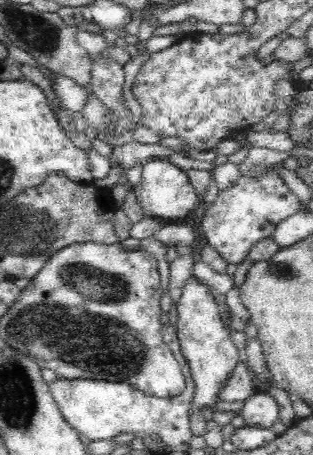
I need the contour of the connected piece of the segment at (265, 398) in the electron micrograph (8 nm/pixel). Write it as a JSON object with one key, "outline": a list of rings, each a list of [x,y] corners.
{"outline":[[[258,389],[256,393],[244,401],[240,414],[247,426],[270,430],[279,420],[278,403],[270,393]]]}

